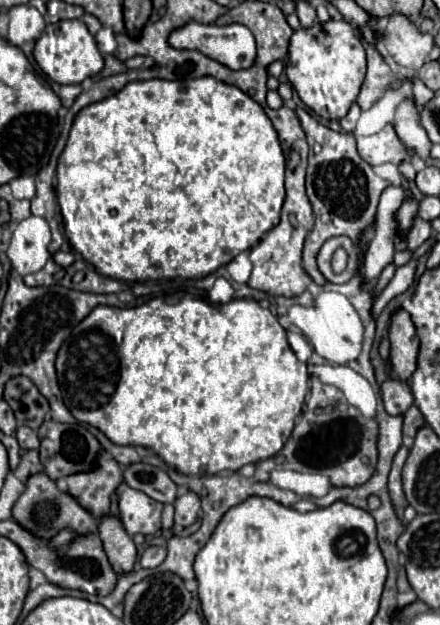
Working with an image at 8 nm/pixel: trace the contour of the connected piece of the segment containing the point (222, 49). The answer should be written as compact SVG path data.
M186 23L182 29L172 31L170 35L170 45L176 49L196 49L200 53L204 53L206 57L222 63L224 67L238 71L238 69L250 69L254 65L256 59L256 41L254 35L248 27L244 25L202 25L202 23Z

